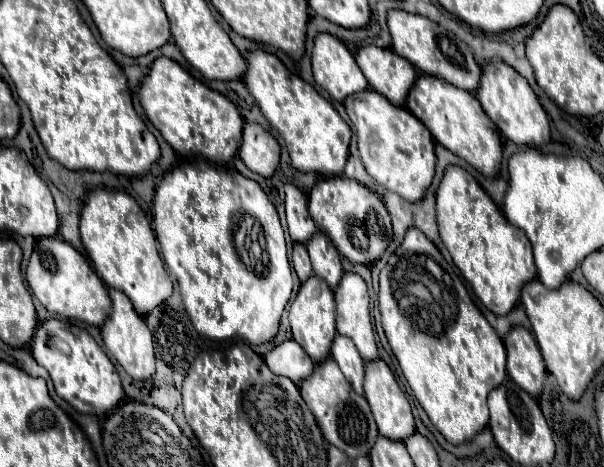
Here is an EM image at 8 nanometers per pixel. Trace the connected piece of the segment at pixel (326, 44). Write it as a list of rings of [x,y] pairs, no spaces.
[[[318,34],[314,38],[312,72],[316,84],[340,102],[346,96],[368,88],[368,82],[354,56],[332,34]]]

